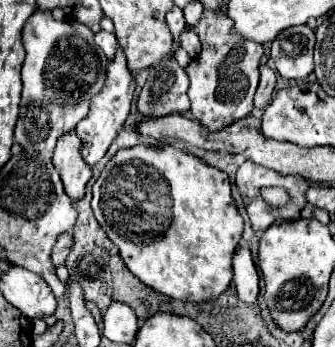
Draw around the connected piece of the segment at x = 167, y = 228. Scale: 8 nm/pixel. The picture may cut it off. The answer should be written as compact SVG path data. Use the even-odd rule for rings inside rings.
M140 144L114 154L94 182L92 194L96 220L118 246L126 268L140 282L186 302L212 300L234 282L238 298L250 306L256 304L258 272L250 248L246 244L238 246L242 216L232 200L226 172L172 144Z

